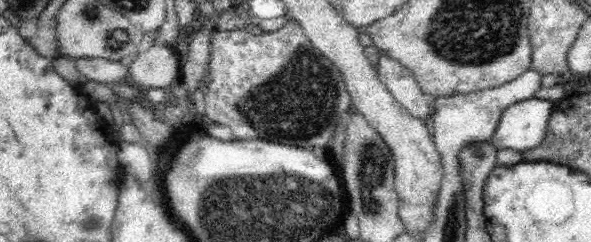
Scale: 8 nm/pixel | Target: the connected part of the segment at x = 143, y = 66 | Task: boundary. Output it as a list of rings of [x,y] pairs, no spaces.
[[[154,43],[148,51],[143,51],[133,57],[127,67],[127,74],[132,83],[148,89],[164,89],[179,79],[180,61],[175,51]]]

